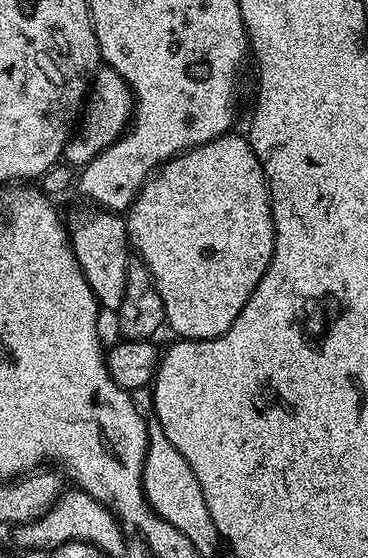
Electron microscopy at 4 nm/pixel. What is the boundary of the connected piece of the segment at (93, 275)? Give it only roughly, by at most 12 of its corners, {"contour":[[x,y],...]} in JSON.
{"contour":[[90,209],[70,246],[99,308],[124,301],[130,235],[121,214]]}

